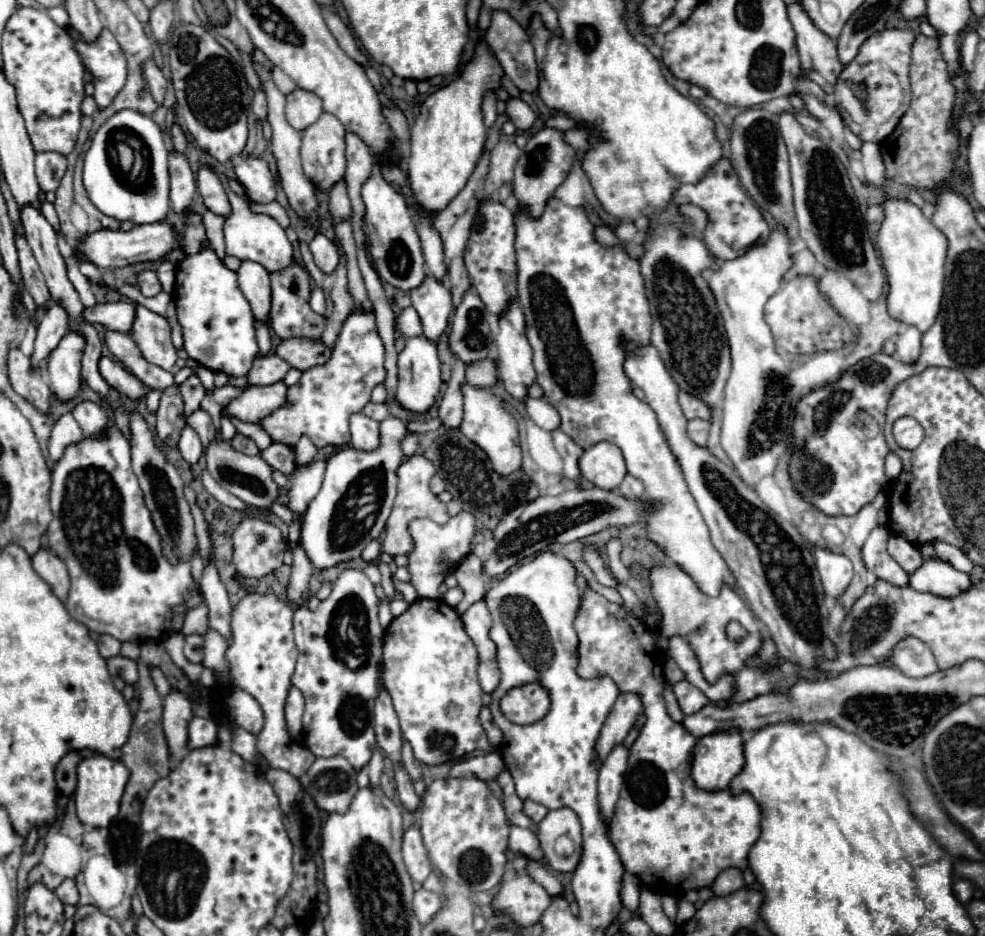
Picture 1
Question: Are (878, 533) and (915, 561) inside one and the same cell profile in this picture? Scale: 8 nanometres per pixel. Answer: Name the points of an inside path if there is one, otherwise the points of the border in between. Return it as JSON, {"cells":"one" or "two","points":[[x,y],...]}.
{"cells":"two","points":[[887,530],[887,552],[899,563],[899,566],[901,566],[901,568],[903,568],[903,570],[905,570],[907,574],[909,574]]}

